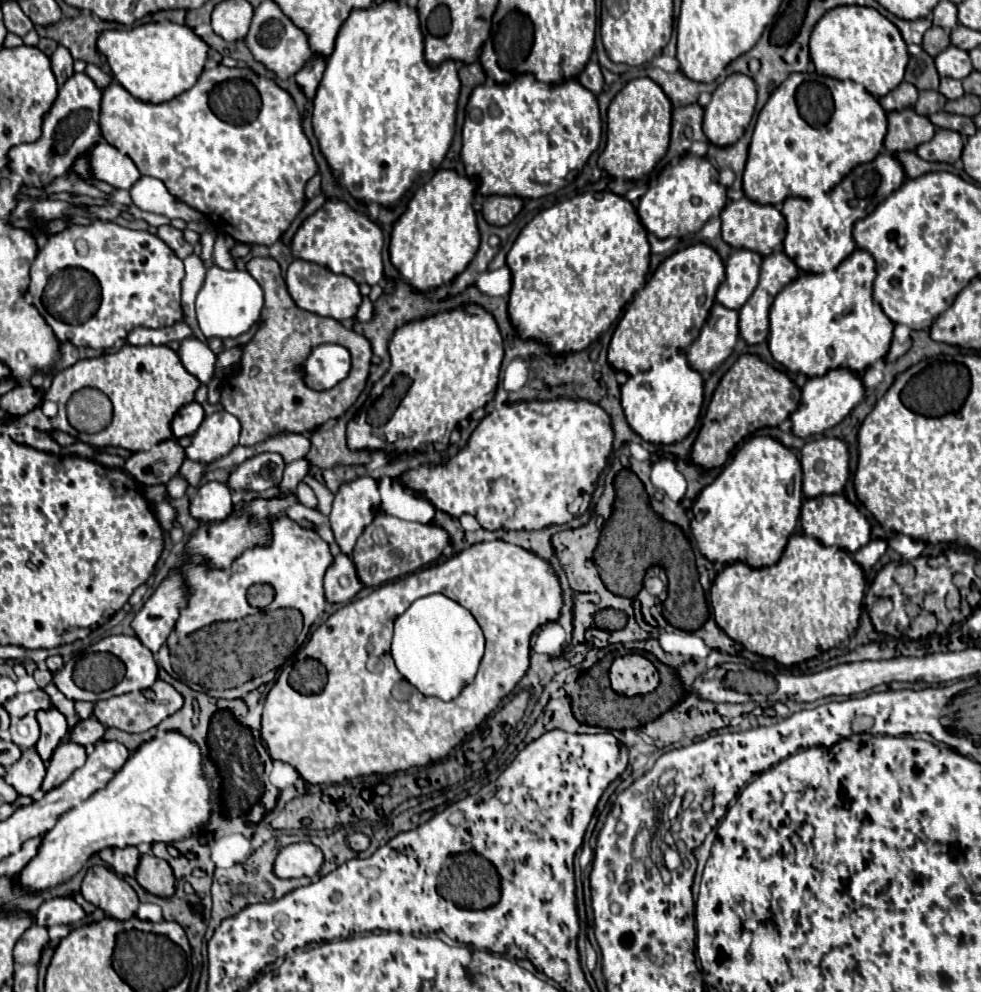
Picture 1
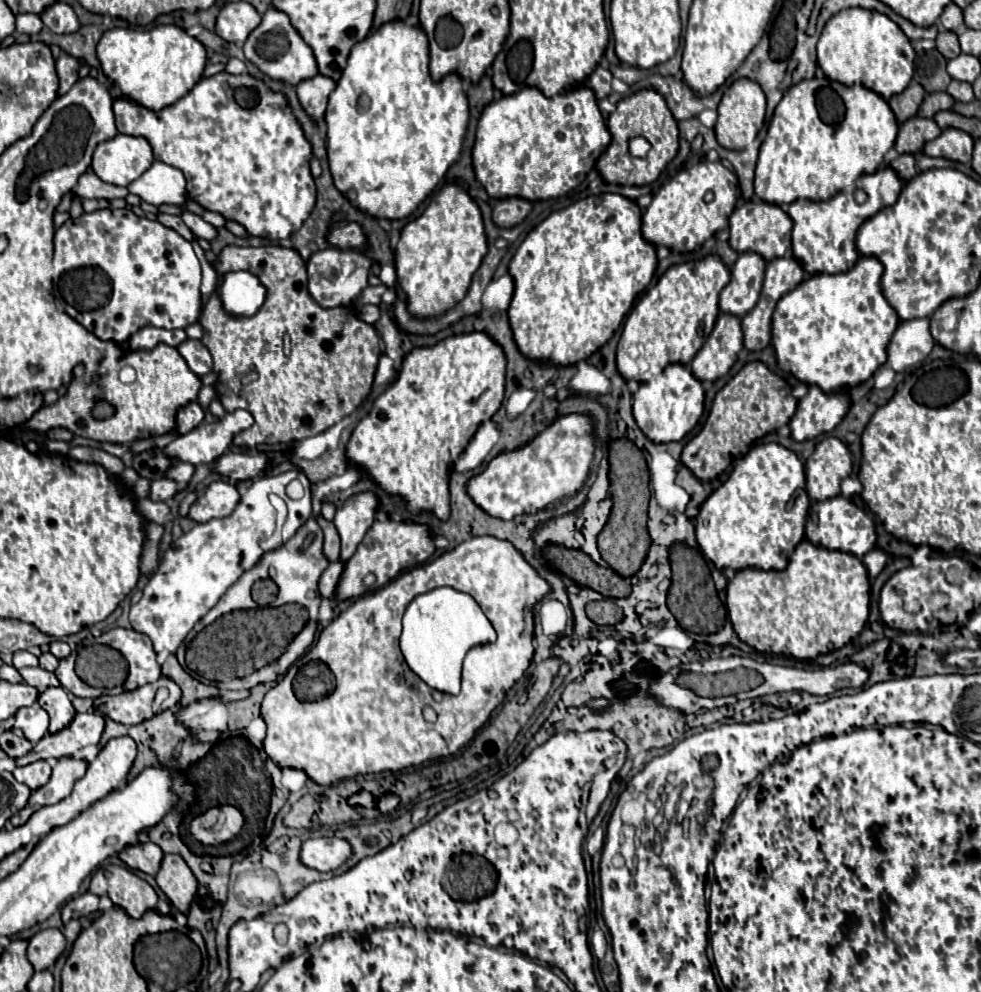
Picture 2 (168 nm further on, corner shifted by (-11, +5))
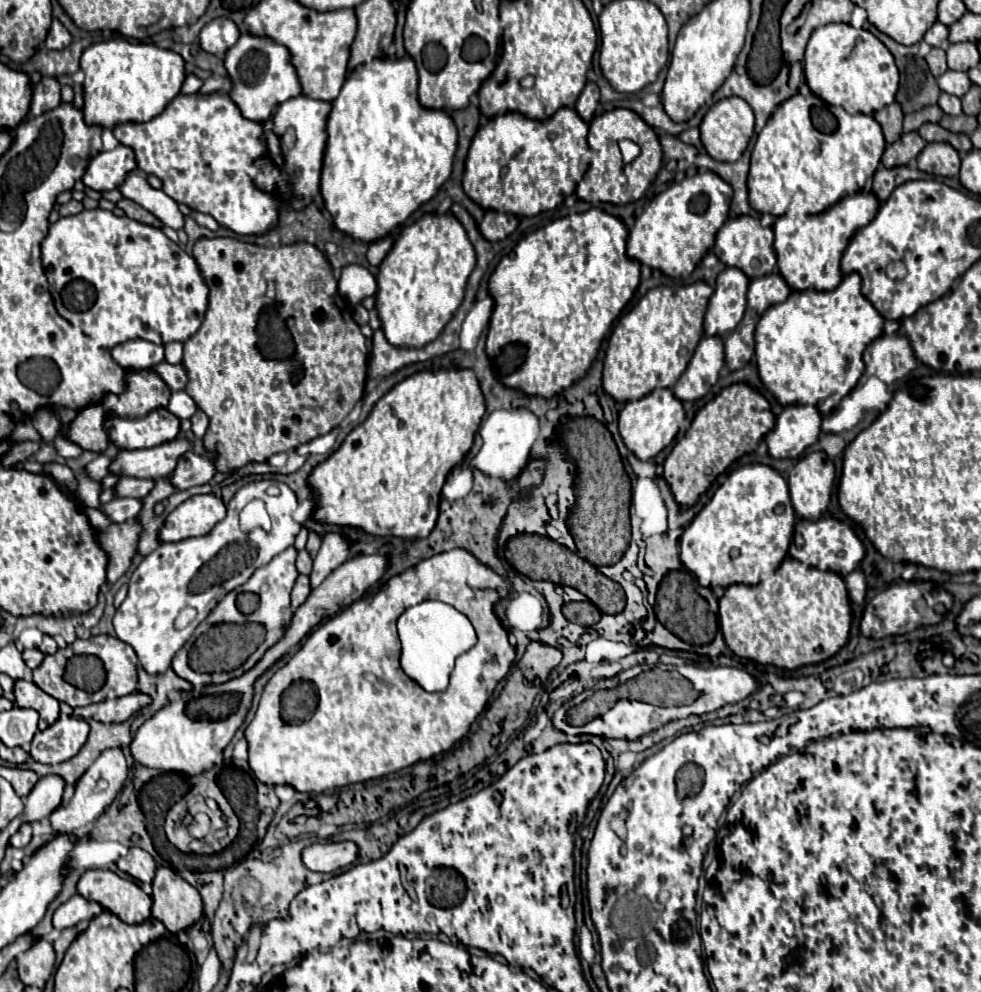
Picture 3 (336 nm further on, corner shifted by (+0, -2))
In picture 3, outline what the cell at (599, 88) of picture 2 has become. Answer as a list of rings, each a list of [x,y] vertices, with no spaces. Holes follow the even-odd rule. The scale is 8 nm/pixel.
[[[589,82],[589,84],[583,88],[583,92],[581,92],[581,96],[579,96],[577,104],[575,104],[575,112],[577,112],[585,122],[591,122],[591,118],[595,116],[597,104],[599,104],[599,88],[597,88],[597,84]]]

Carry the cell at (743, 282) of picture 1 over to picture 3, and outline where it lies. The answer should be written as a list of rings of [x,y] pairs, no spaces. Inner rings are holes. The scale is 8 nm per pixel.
[[[725,268],[717,276],[715,292],[705,312],[703,322],[705,336],[725,338],[737,328],[747,308],[747,286],[749,278],[743,276],[739,268]]]

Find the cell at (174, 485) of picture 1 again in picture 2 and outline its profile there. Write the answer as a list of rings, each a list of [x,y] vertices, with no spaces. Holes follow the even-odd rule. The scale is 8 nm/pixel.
[[[164,477],[164,479],[158,479],[158,481],[152,481],[152,487],[150,487],[150,499],[154,501],[168,501],[172,499],[174,495],[178,495],[180,487],[176,481]]]

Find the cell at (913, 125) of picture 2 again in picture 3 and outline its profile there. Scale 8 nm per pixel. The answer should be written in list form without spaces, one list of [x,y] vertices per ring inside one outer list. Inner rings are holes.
[[[909,132],[909,134],[901,134],[901,138],[895,144],[889,144],[883,152],[883,166],[885,168],[895,168],[895,166],[905,166],[909,164],[913,158],[917,158],[917,154],[925,148],[925,140],[917,134],[917,132]]]

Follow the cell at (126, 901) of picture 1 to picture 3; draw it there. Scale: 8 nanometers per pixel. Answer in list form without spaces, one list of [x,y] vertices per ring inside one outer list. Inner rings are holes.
[[[87,870],[77,882],[77,892],[99,902],[127,924],[141,924],[151,918],[151,896],[133,880],[125,880],[111,870]]]

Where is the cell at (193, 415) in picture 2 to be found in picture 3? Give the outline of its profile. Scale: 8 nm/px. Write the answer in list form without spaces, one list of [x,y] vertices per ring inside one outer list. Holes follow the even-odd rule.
[[[167,408],[153,410],[143,418],[107,416],[105,430],[111,444],[115,444],[117,448],[153,448],[177,438],[179,418],[175,418]]]

